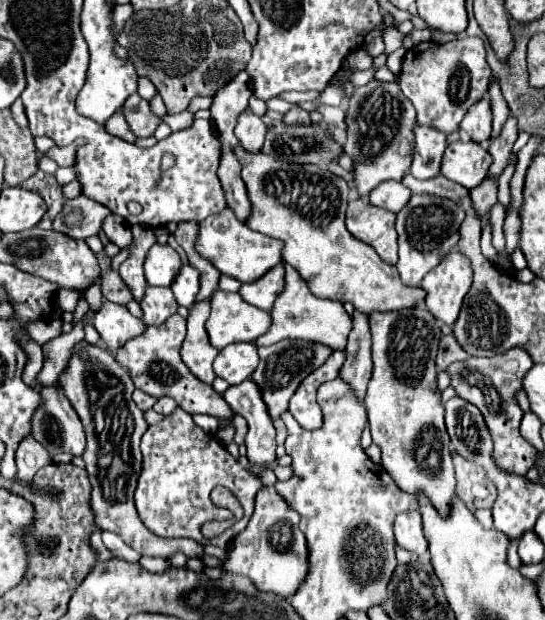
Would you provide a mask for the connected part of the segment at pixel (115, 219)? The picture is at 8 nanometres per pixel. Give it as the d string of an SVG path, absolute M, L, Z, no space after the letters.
M111 213L103 219L103 225L101 225L103 233L107 235L107 239L111 243L115 243L119 249L125 249L129 243L131 243L131 227L127 225L127 221L123 221L119 215Z

